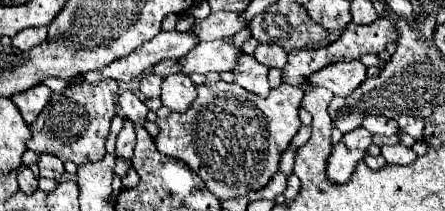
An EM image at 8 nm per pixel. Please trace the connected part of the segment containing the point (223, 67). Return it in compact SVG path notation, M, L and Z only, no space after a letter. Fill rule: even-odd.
M200 42L178 62L182 64L184 74L208 74L208 72L226 72L234 70L236 58L242 54L242 48L230 42Z

